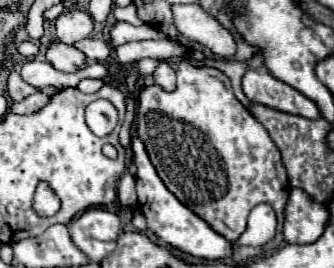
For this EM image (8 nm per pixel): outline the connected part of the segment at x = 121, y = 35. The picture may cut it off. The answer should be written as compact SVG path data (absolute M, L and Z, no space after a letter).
M116 21L110 29L110 37L108 37L108 45L114 49L118 45L124 45L124 43L130 43L130 41L142 41L142 39L164 39L166 35L164 33L140 33L138 27L130 25L130 23L124 23L124 21Z

